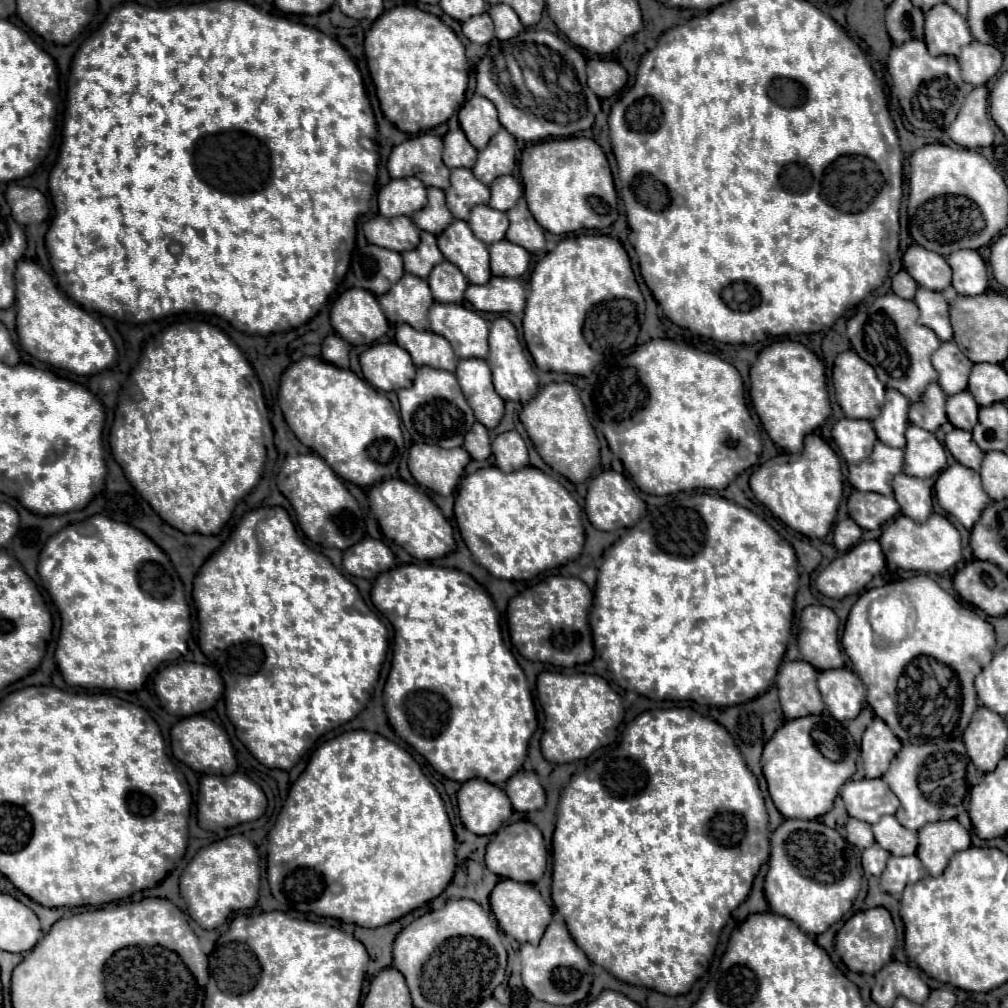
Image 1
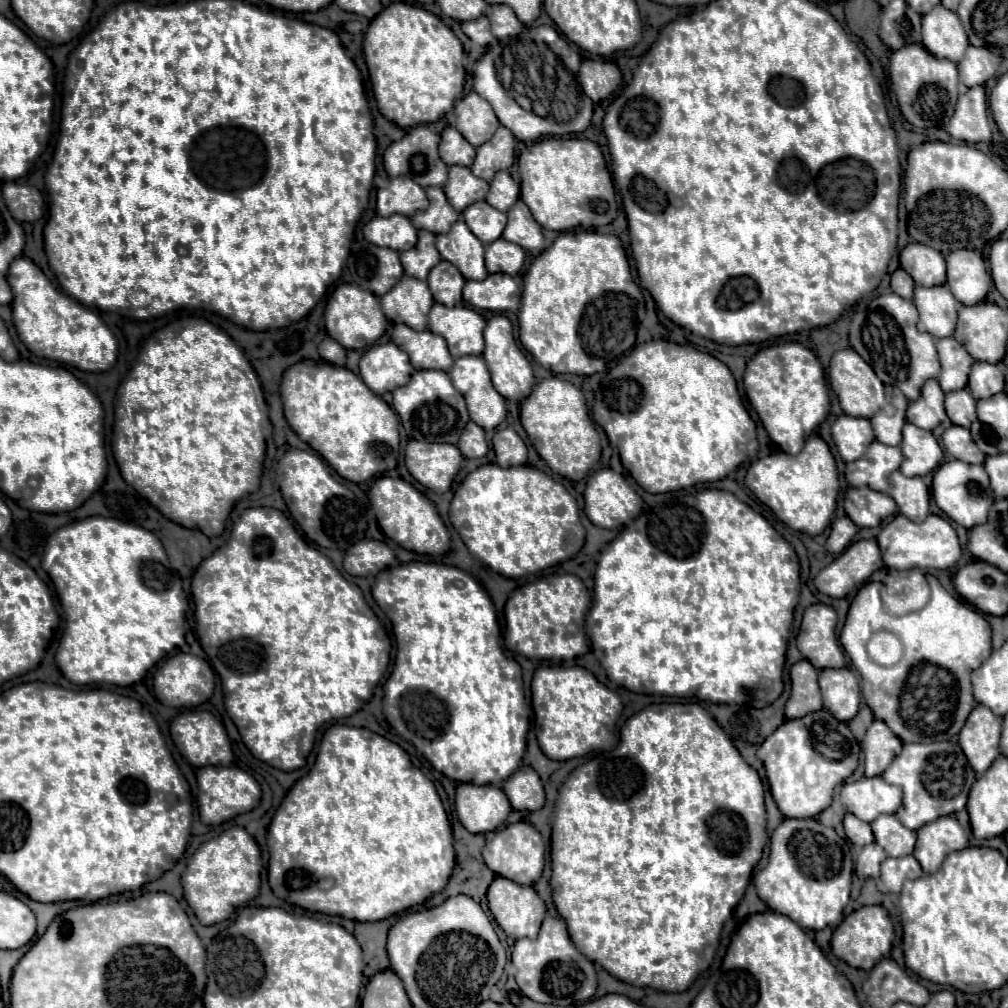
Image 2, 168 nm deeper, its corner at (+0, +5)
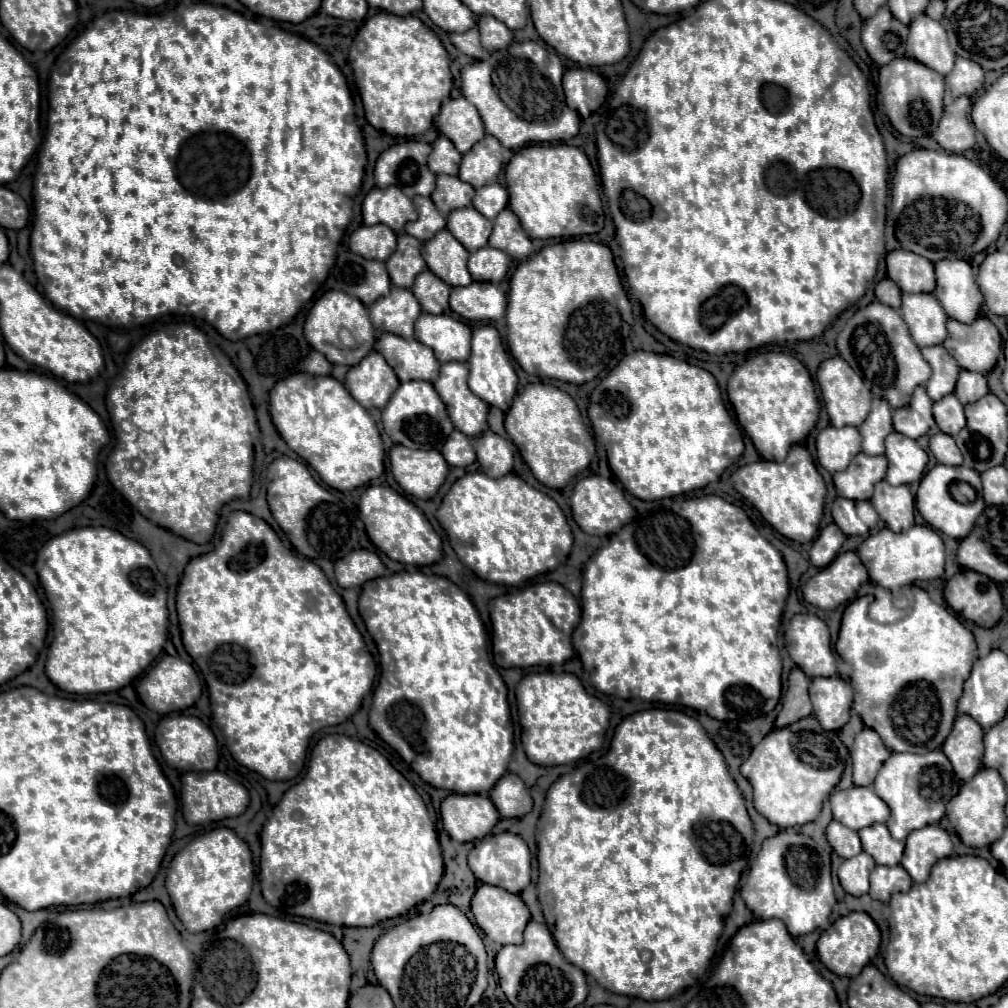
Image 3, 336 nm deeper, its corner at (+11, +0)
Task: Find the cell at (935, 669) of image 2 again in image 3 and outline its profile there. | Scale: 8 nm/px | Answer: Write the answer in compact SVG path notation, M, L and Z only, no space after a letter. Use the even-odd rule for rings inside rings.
M913 586L913 596L913 610L907 614L907 618L895 624L879 624L869 618L867 606L871 596L853 600L843 612L843 622L835 648L839 656L853 666L853 710L861 716L863 724L875 730L883 738L883 744L893 752L925 754L931 750L939 750L947 734L951 732L957 716L957 700L961 698L963 682L967 680L967 674L971 672L971 666L975 662L977 646L973 634L947 608L935 604L925 590Z

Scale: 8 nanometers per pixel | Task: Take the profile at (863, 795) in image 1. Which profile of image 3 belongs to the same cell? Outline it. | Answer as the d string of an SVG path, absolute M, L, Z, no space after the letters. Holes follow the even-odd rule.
M851 786L831 794L833 818L851 830L861 830L875 822L887 822L889 806L875 794L871 786Z

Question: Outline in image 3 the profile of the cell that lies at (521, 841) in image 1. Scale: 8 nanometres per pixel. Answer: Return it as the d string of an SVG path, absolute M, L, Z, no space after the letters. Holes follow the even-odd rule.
M501 832L501 834L493 834L487 836L483 840L479 840L473 850L467 856L469 860L469 868L475 874L475 878L479 882L485 884L493 884L499 886L511 894L519 894L521 890L525 890L529 886L529 876L531 876L531 854L529 848L525 844L525 840L517 834L511 832Z

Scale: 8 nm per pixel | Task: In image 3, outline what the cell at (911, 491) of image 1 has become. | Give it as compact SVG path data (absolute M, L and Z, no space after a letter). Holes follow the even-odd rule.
M881 480L875 484L871 504L889 530L903 532L915 522L915 500L907 486L891 486L889 482Z

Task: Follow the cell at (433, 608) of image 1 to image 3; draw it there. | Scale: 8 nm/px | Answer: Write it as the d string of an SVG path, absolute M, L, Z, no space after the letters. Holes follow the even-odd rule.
M399 572L383 578L375 578L371 582L363 584L363 592L359 596L359 614L367 626L367 632L373 636L377 650L379 650L379 664L381 664L381 678L379 686L373 692L373 708L369 712L369 726L379 734L383 742L387 742L427 784L435 788L443 788L455 794L489 794L491 786L507 772L507 762L511 760L513 752L513 724L509 716L509 704L507 704L507 688L499 672L489 662L487 652L487 634L479 620L479 614L469 600L469 596L459 590L451 580L443 576L425 576L423 572Z

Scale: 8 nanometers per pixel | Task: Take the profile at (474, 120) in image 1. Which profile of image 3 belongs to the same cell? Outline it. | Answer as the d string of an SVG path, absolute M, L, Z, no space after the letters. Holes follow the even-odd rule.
M463 96L455 100L447 100L441 106L441 114L437 116L437 128L443 136L455 142L455 148L465 154L485 136L485 128L477 108L467 102Z

